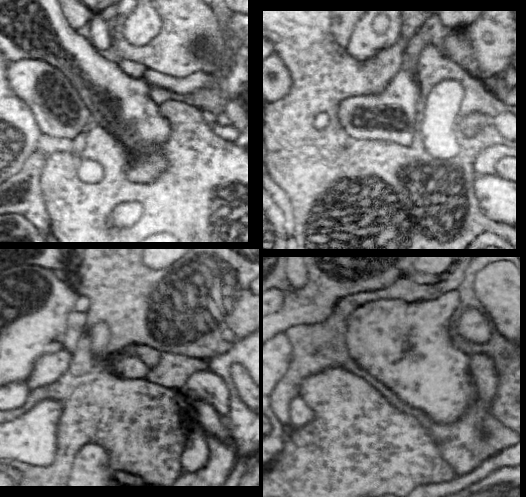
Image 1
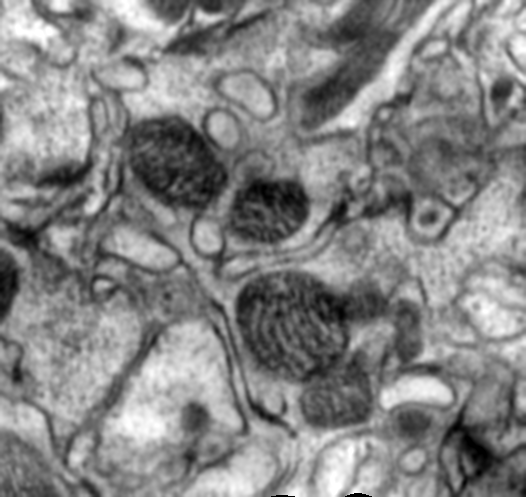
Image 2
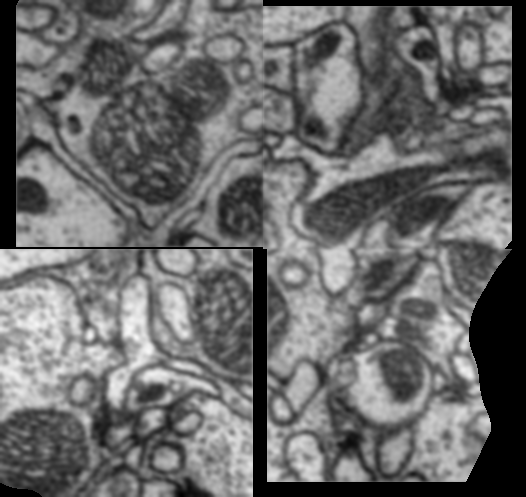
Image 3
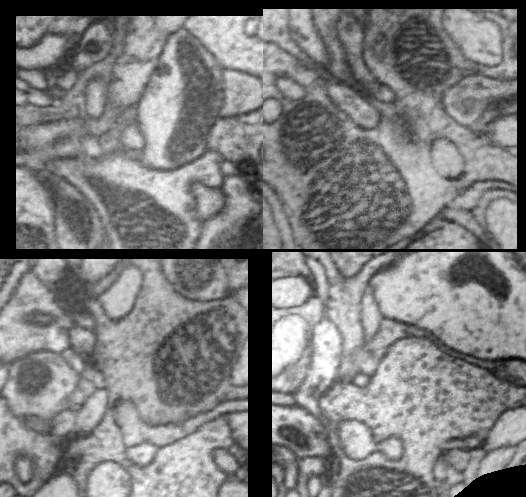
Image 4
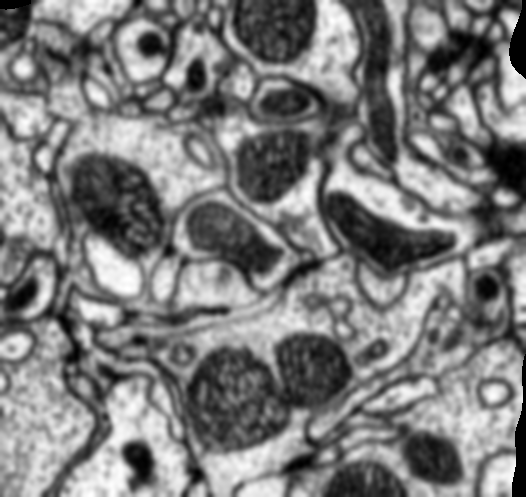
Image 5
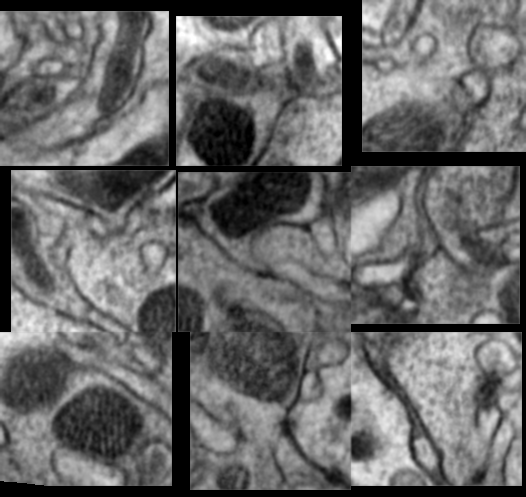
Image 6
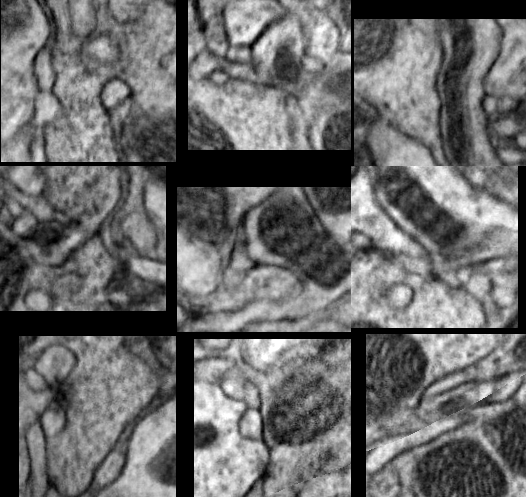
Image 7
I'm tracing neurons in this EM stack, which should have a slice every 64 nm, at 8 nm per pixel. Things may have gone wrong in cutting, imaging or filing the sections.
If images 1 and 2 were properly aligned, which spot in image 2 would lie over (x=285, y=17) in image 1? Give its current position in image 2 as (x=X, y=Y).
(x=494, y=221)

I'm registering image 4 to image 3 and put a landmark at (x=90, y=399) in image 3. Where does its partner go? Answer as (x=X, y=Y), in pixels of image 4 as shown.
(x=348, y=447)

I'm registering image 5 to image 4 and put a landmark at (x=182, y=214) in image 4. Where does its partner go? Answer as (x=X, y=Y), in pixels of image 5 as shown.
(x=279, y=201)

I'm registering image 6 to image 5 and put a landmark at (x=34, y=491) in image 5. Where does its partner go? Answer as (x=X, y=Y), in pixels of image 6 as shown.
(x=436, y=426)

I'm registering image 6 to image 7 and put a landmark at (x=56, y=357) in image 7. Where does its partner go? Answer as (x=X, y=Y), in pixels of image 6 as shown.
(x=496, y=352)

